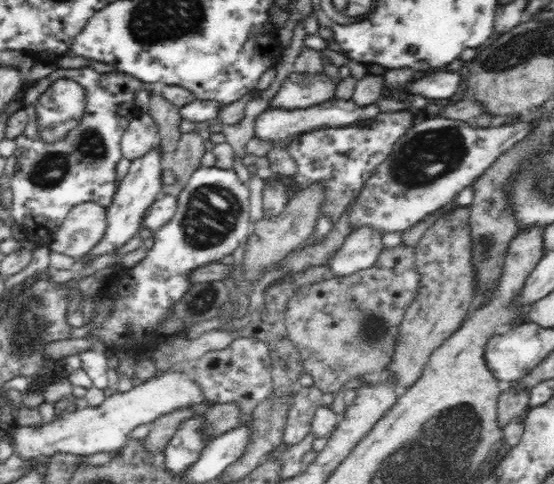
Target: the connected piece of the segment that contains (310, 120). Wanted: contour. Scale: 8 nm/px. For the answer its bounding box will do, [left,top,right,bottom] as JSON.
[254,99,381,146]

